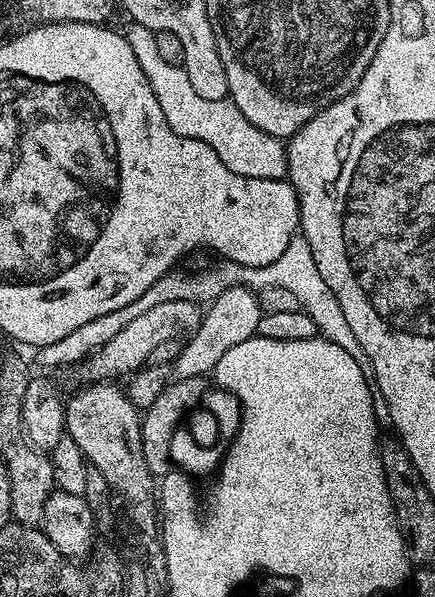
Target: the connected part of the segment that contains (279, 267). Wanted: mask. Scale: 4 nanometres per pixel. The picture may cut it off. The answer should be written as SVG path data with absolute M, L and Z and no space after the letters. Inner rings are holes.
M300 235L293 237L291 243L287 243L287 251L283 251L283 255L279 255L279 259L275 259L275 263L267 263L267 267L247 267L224 259L218 260L216 263L218 265L211 266L206 273L177 273L178 271L166 273L150 289L143 291L143 295L139 295L139 299L135 299L135 303L131 303L127 307L119 307L119 311L107 311L107 315L99 315L99 319L91 319L91 323L83 323L83 327L69 332L64 339L40 346L36 350L38 363L45 369L61 369L64 365L80 366L81 362L86 360L89 354L94 353L99 346L109 342L115 335L119 335L119 331L123 331L123 327L127 327L127 323L131 323L131 319L143 315L143 311L151 311L151 307L155 307L155 303L167 303L171 299L208 303L214 301L219 295L223 295L223 291L227 291L232 285L243 285L246 289L254 291L263 287L283 287L287 291L291 291L295 295L295 299L299 299L301 310L307 315L311 315L311 319L315 319L318 334L327 338L331 343L343 347L343 351L347 351L347 355L351 355L351 359L355 359L359 371L363 371L365 377L372 378L371 359L367 355L367 351L363 351L363 347L359 347L359 339L355 339L350 325L347 324L347 318L343 315L343 307L339 307L339 299L335 299L335 295L331 295L331 287L327 287L323 275L319 275L319 267L315 267L315 255L311 255L311 247L307 247L305 237Z

